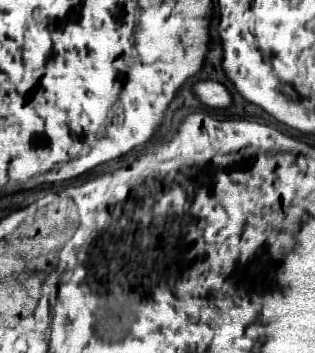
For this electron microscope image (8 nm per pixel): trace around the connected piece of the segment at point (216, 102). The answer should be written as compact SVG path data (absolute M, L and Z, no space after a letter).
M200 80L192 84L192 90L196 98L204 106L210 106L210 108L226 108L232 102L228 90L220 82L214 82L214 80Z

